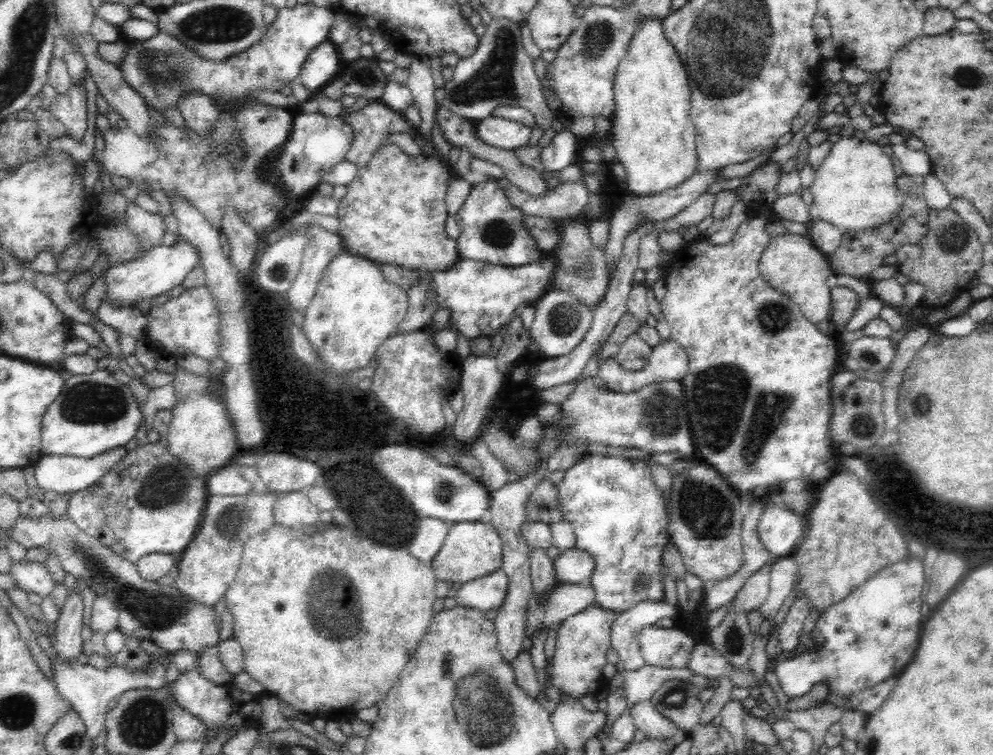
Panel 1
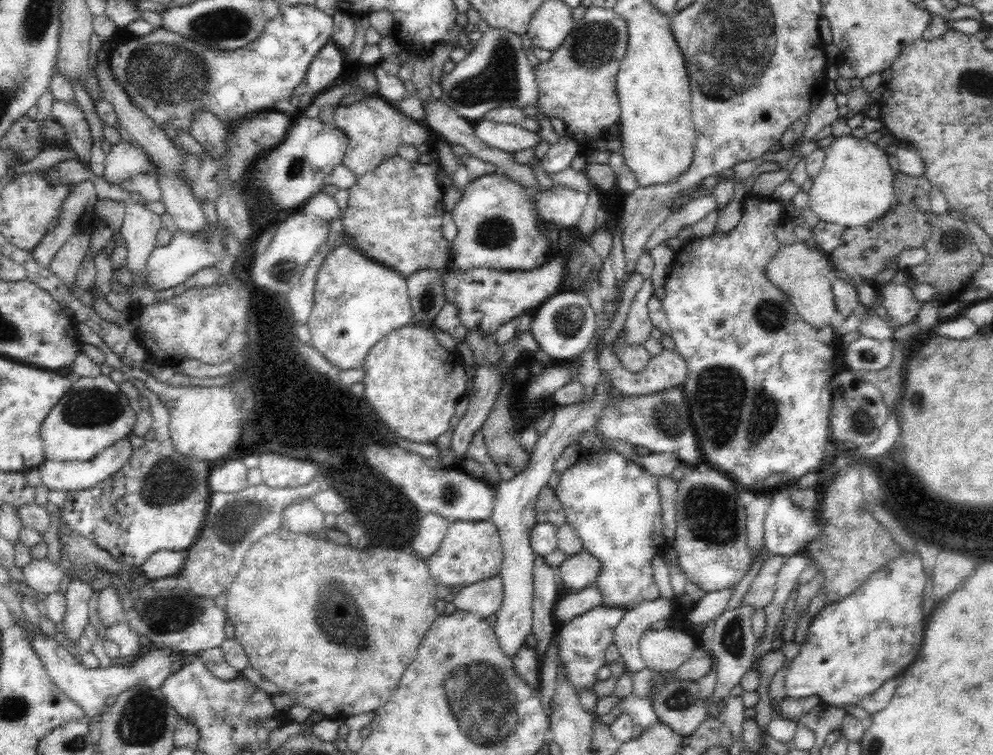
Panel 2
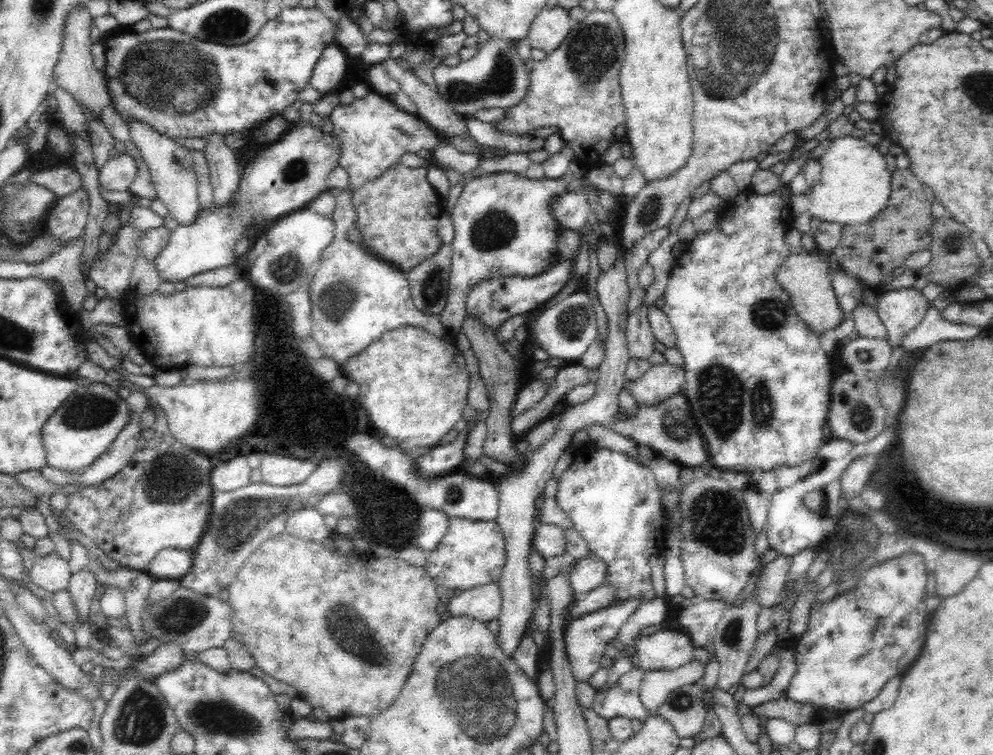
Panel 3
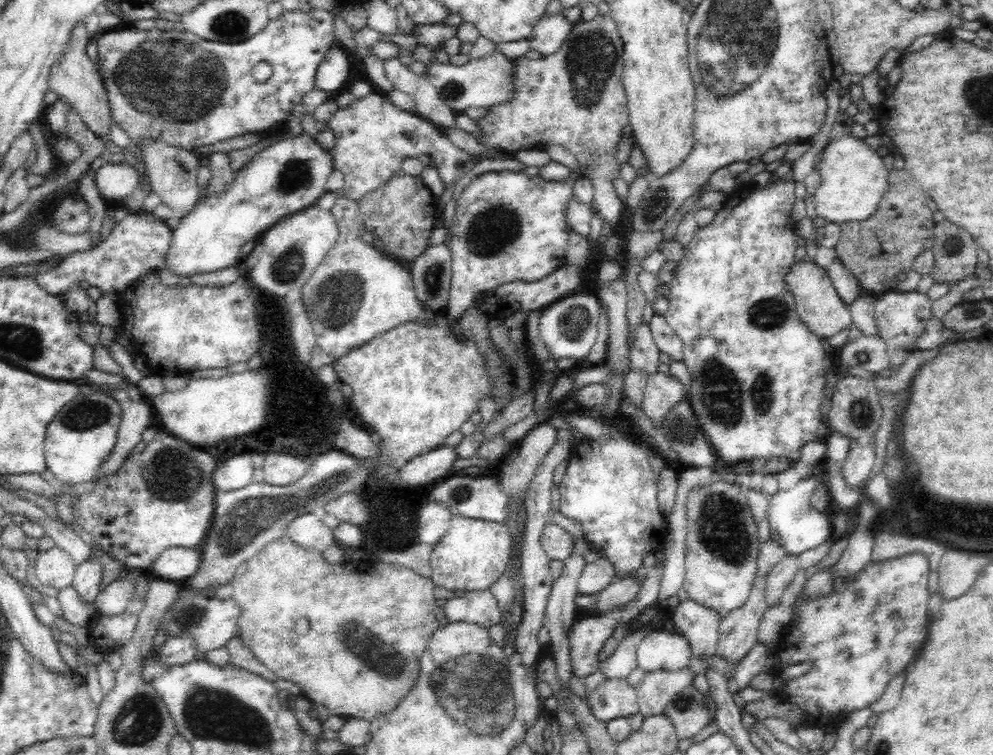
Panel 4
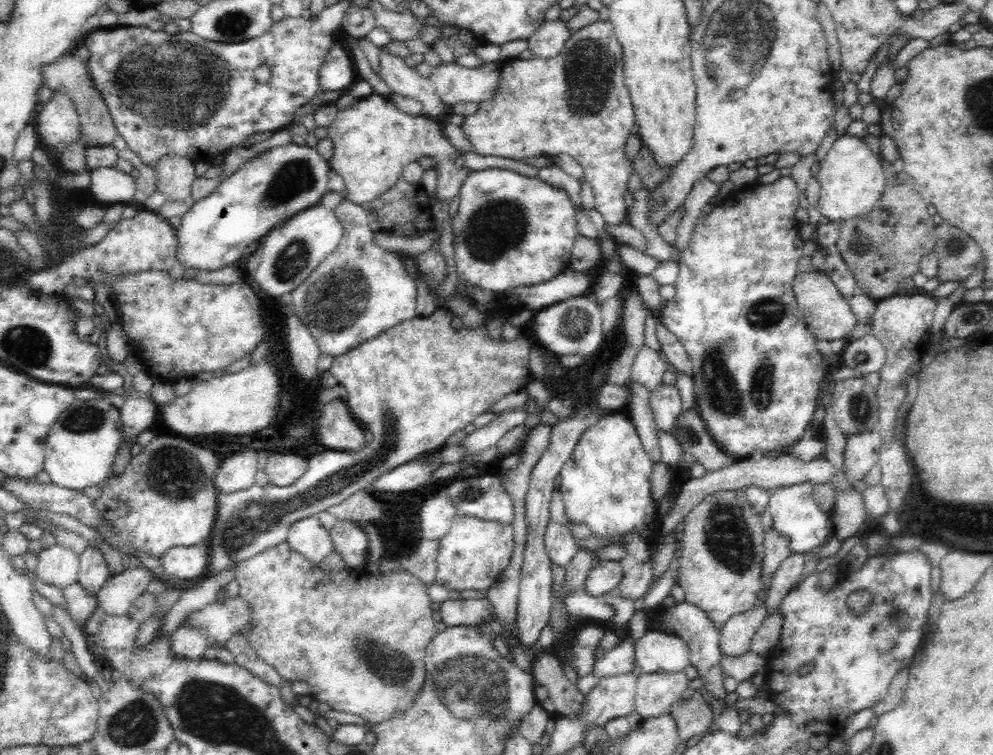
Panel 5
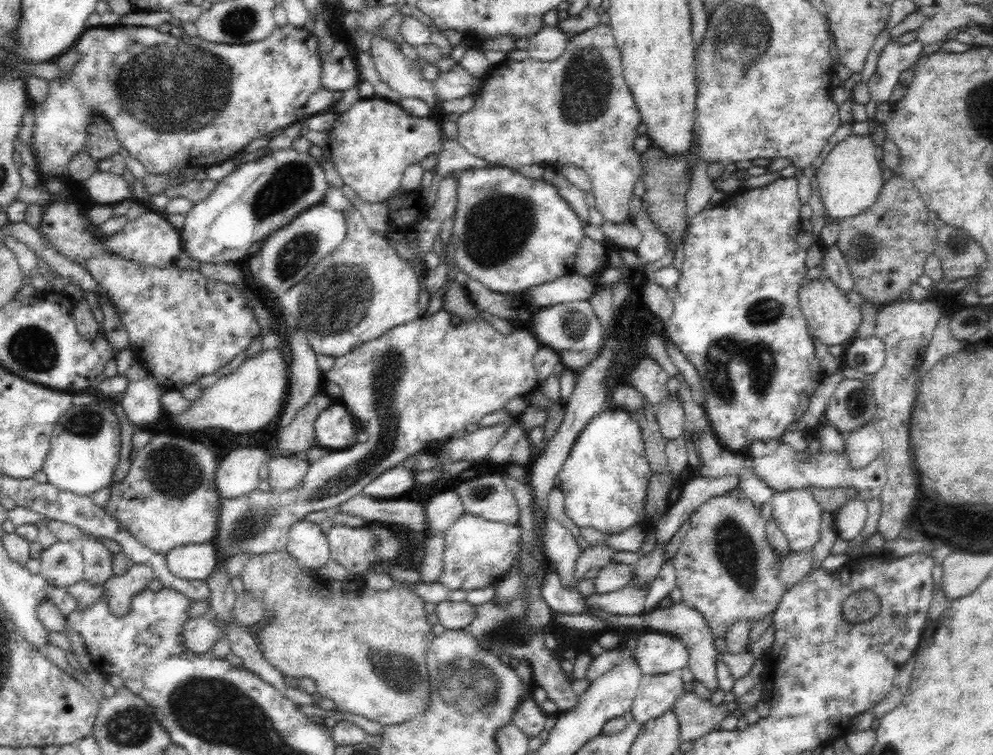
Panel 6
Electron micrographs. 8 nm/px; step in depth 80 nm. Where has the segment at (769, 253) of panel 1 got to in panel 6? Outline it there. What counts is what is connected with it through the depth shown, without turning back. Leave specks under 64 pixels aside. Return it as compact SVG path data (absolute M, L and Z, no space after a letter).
M823 276L817 280L806 280L799 291L799 305L807 322L808 332L826 346L848 344L856 336L861 323L861 311L852 305L840 288Z

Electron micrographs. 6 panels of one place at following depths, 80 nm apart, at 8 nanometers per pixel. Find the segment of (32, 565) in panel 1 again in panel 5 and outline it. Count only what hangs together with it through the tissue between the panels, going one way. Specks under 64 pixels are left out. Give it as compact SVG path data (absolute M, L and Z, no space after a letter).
M58 543L42 548L37 554L37 577L46 584L66 588L78 580L79 557Z

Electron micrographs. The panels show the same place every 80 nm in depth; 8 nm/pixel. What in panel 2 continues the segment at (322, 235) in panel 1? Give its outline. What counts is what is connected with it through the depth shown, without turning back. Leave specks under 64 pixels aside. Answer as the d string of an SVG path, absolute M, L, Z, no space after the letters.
M344 237L327 242L317 251L310 260L308 267L304 270L296 287L287 293L287 302L293 312L293 320L300 324L307 324L310 312L313 309L314 288L316 286L316 275L330 251L336 246L344 243Z

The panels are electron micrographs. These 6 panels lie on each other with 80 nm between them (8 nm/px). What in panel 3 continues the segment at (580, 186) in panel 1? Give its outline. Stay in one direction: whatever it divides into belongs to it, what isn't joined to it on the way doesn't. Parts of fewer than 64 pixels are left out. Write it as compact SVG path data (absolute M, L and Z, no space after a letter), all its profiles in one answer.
M579 191L562 192L552 200L552 213L560 227L580 232L589 217L589 204L586 194Z

